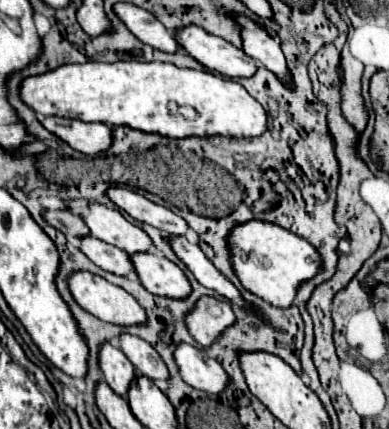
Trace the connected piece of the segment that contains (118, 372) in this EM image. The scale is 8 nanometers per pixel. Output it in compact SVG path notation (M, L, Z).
M104 342L100 346L98 364L100 364L102 376L108 382L108 386L116 394L126 396L126 390L128 390L130 382L136 378L136 370L134 370L132 362L124 356L124 352L120 348L112 346L110 342Z

